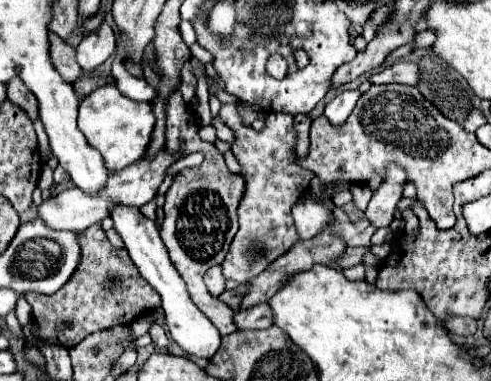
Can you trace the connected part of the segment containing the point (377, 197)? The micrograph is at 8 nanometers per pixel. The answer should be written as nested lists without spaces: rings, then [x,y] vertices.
[[[390,163],[386,167],[386,175],[384,181],[380,183],[380,187],[374,191],[366,215],[370,217],[370,223],[376,227],[388,227],[394,219],[394,211],[396,211],[396,203],[402,199],[402,189],[406,185],[408,177],[406,171],[398,165],[398,163]]]

